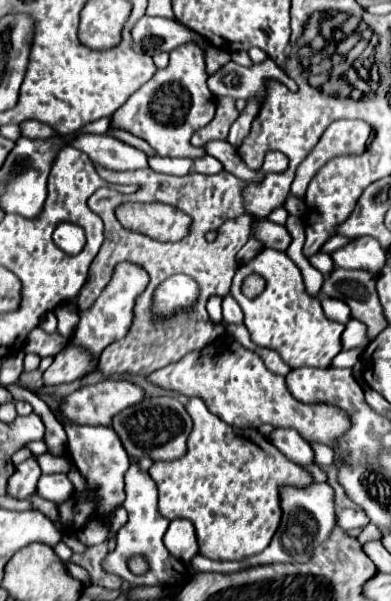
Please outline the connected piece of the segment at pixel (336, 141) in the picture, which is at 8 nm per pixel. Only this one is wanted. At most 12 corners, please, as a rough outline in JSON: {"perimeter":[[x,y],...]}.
{"perimeter":[[334,121],[298,165],[291,194],[305,195],[334,155],[360,155],[370,125]]}

